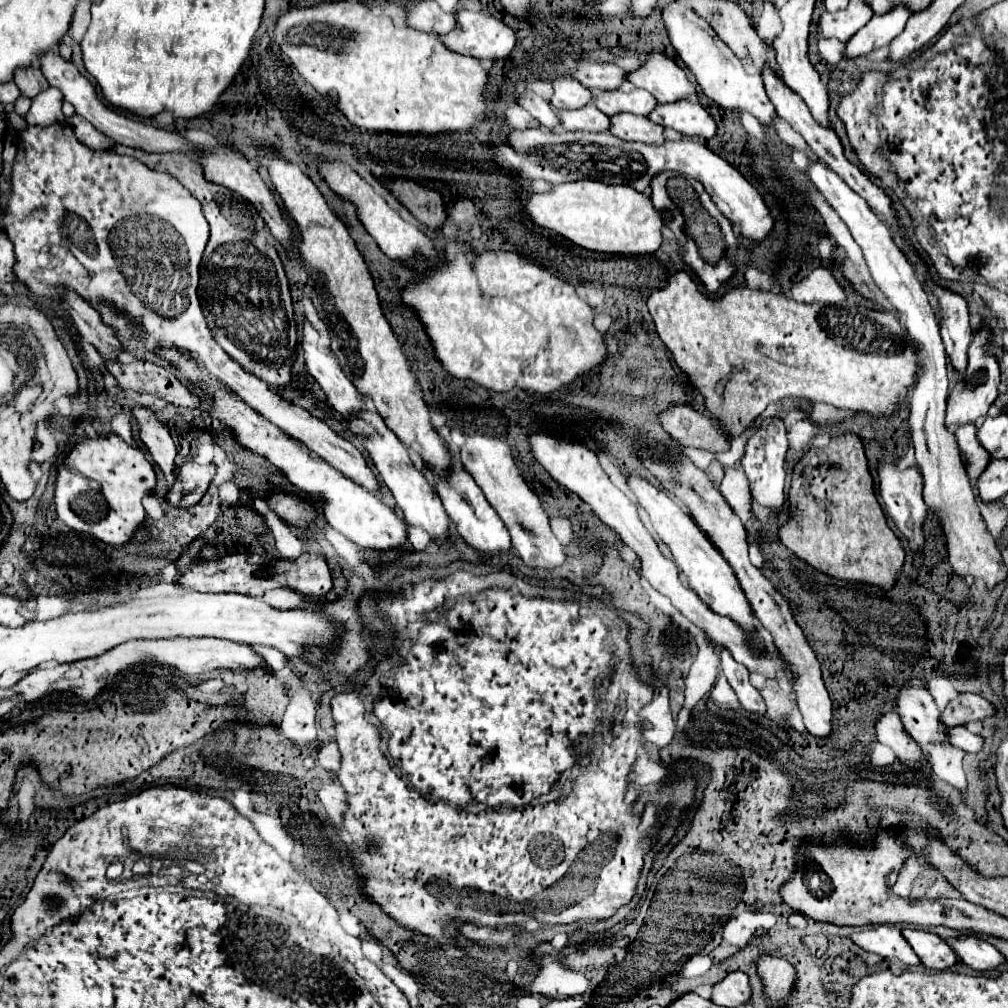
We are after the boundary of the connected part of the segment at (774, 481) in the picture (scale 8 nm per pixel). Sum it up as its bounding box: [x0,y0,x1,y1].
[741,417,787,513]

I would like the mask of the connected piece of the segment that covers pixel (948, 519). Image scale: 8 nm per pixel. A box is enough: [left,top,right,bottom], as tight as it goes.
[807,155,1007,587]

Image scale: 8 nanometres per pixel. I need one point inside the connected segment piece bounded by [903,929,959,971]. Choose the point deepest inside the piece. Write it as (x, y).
(935, 953)

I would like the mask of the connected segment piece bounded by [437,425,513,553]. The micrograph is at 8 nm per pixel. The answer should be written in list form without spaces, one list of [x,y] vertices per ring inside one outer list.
[[[437,427],[439,435],[443,437],[443,441],[449,445],[451,453],[453,453],[453,463],[451,463],[451,475],[447,481],[439,481],[437,483],[437,493],[443,501],[445,511],[449,513],[457,533],[465,539],[465,543],[473,545],[473,549],[481,551],[481,553],[499,553],[499,551],[511,551],[511,537],[509,537],[509,529],[505,529],[505,523],[501,521],[501,517],[497,517],[497,513],[493,513],[493,507],[489,505],[489,501],[485,501],[485,495],[481,493],[479,485],[473,481],[473,477],[465,471],[465,467],[459,461],[459,449],[451,443],[449,439],[449,427]]]

